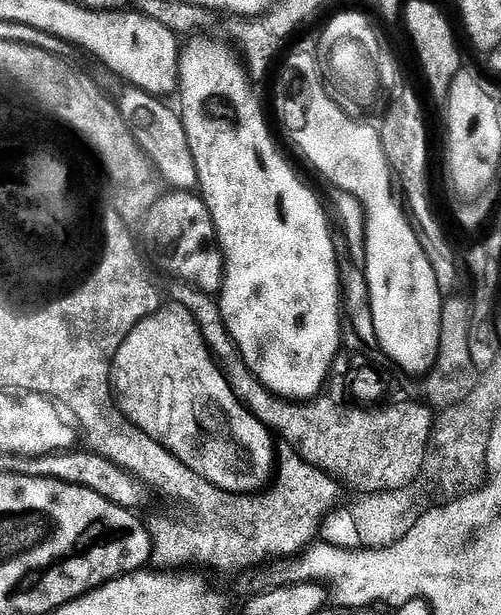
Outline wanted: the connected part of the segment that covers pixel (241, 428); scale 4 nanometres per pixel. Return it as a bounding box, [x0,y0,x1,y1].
[111,305,259,447]

